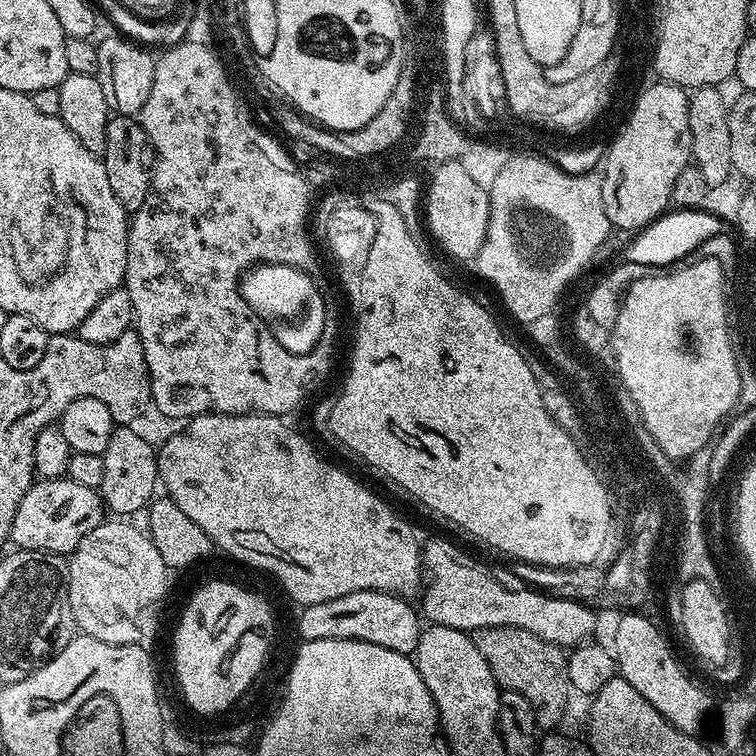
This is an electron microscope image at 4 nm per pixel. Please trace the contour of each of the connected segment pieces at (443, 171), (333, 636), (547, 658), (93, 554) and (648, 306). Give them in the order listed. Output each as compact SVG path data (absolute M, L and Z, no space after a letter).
M459 162L441 163L435 169L432 181L428 184L428 228L432 236L452 256L471 261L480 252L484 239L488 237L488 219L492 211L488 201L489 191L485 185L474 182Z
M362 590L334 598L330 602L310 604L300 616L301 641L306 640L365 640L374 646L405 654L415 653L422 631L422 616L411 608L403 596L393 596L391 592L371 592Z
M478 628L471 637L474 646L478 646L478 654L486 658L486 666L490 666L490 674L494 674L501 689L526 697L526 702L534 706L536 723L541 729L552 730L560 726L570 697L565 649L521 628Z
M118 518L111 520L105 520L94 530L90 530L69 555L65 580L71 614L77 629L85 636L98 638L110 645L145 643L153 636L158 604L165 604L165 600L171 595L172 574L159 556L158 548L153 544L149 533L132 525L131 521Z
M696 260L688 271L676 266L665 272L668 272L665 276L653 274L628 287L618 318L611 329L611 342L614 368L616 372L620 371L619 383L631 394L658 446L672 461L681 462L708 446L713 439L712 431L725 423L724 415L732 407L737 407L740 399L740 366L734 358L727 326L724 325L720 269L716 264Z

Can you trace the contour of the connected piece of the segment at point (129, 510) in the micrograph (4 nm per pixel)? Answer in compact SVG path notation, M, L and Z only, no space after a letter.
M117 426L110 434L110 442L103 454L102 486L98 489L109 513L114 512L112 514L120 518L132 518L135 512L143 513L149 507L158 492L156 454L157 449L134 434L129 426Z

